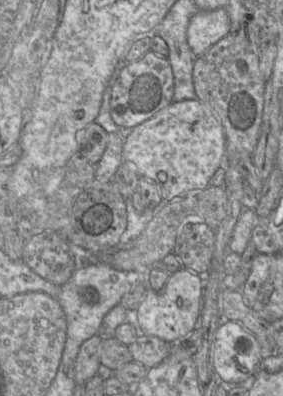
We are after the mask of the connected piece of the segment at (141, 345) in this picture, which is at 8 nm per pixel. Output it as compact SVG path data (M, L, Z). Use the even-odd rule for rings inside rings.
M139 334L137 339L127 346L133 361L149 369L169 356L171 344L156 336Z

